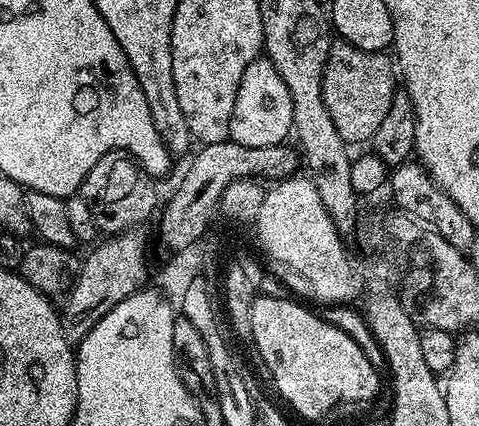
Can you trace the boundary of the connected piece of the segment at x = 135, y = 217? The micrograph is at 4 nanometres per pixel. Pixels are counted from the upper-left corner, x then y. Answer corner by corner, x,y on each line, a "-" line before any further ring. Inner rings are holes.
114,150
100,156
92,167
92,172
84,176
80,197
86,201
103,235
123,234
125,230
141,227
142,221
159,205
158,194
154,191
155,179
142,171
142,167
129,154

